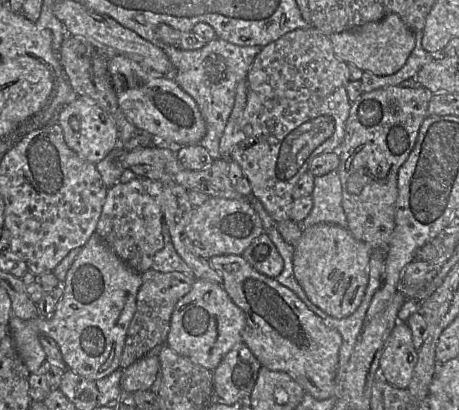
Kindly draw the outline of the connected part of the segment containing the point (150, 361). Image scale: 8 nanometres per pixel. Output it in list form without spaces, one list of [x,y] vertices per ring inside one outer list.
[[[144,356],[122,371],[120,387],[130,393],[150,390],[159,370],[158,356]]]

